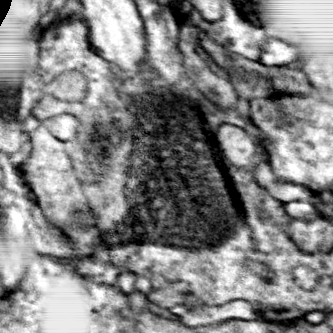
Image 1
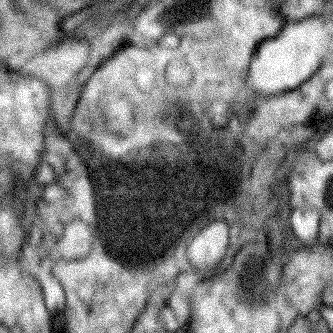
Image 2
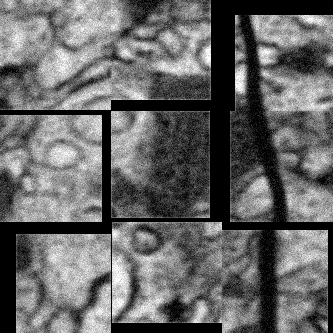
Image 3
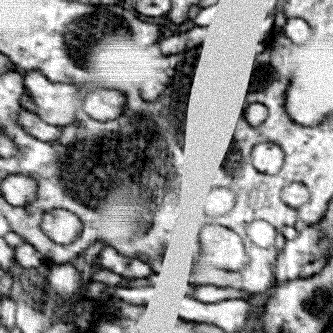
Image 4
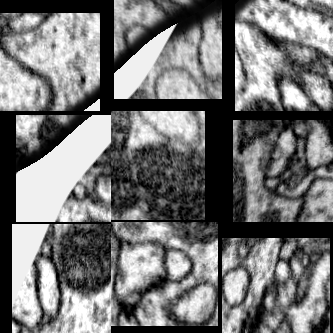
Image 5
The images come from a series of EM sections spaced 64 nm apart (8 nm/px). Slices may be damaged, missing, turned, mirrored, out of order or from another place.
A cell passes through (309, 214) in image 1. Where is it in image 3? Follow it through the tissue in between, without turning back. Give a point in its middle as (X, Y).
(289, 159)

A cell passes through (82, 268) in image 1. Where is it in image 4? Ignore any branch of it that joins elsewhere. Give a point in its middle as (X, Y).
(128, 266)

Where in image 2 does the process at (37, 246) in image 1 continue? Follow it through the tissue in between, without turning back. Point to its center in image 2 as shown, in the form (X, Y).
(66, 99)

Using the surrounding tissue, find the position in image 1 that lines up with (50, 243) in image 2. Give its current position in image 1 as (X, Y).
(192, 298)

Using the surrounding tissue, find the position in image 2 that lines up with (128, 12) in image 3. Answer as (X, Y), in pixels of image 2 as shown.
(24, 159)

